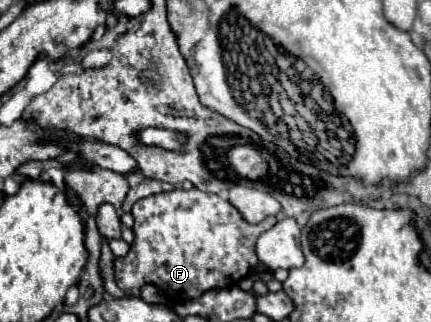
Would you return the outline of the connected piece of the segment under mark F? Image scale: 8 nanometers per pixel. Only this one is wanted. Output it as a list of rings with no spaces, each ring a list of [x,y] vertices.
[[[175,188],[171,192],[161,192],[149,198],[141,198],[141,202],[135,202],[131,214],[135,218],[135,224],[133,224],[135,240],[129,246],[129,252],[123,258],[115,258],[113,262],[117,286],[127,296],[131,294],[139,296],[141,288],[149,282],[157,286],[161,292],[165,292],[165,296],[169,296],[171,302],[181,302],[181,296],[199,298],[207,290],[229,288],[239,284],[239,280],[243,280],[249,272],[259,268],[257,254],[255,254],[257,238],[277,222],[275,216],[269,216],[259,224],[247,224],[233,204],[219,198],[217,194],[201,192],[197,188],[191,188],[191,190]]]

